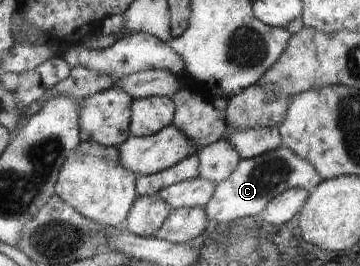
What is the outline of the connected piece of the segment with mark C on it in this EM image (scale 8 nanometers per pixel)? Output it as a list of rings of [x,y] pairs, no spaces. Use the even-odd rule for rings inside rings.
[[[282,145],[274,152],[240,162],[239,168],[228,180],[217,184],[205,211],[210,223],[229,225],[239,218],[260,216],[267,209],[268,203],[287,190],[298,187],[312,192],[323,181],[313,164],[300,158],[291,148]]]

